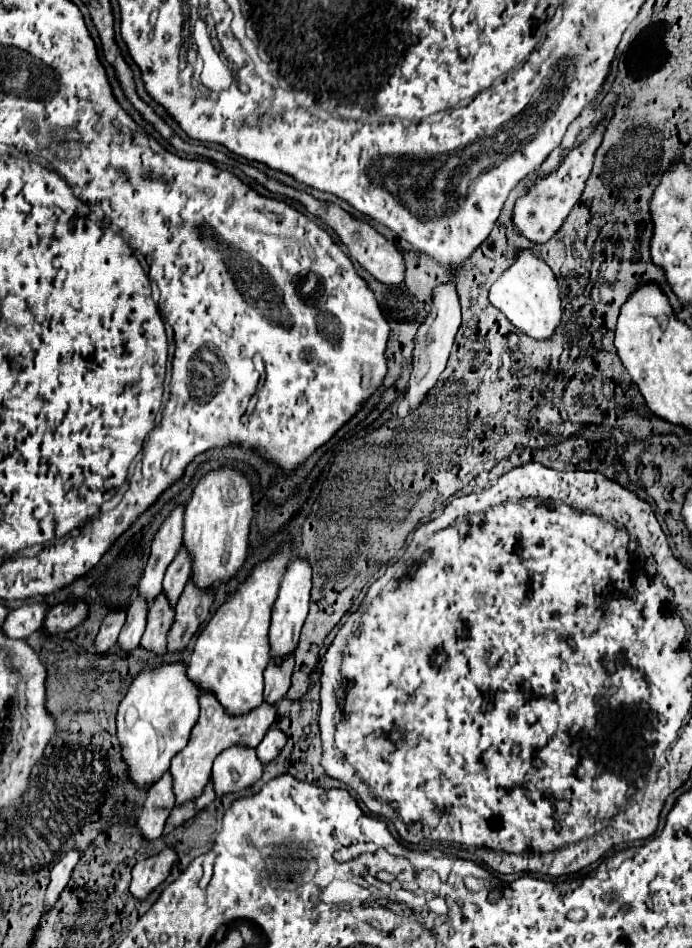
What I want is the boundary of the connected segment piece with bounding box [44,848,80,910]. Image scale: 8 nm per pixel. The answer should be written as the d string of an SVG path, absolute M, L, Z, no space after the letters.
M70 848L64 858L60 858L58 862L54 862L54 868L50 872L50 884L48 884L48 890L46 890L46 902L44 902L44 908L50 910L52 902L58 898L58 894L64 890L66 882L70 880L70 874L72 874L72 868L78 864L80 860L80 852L76 848Z

